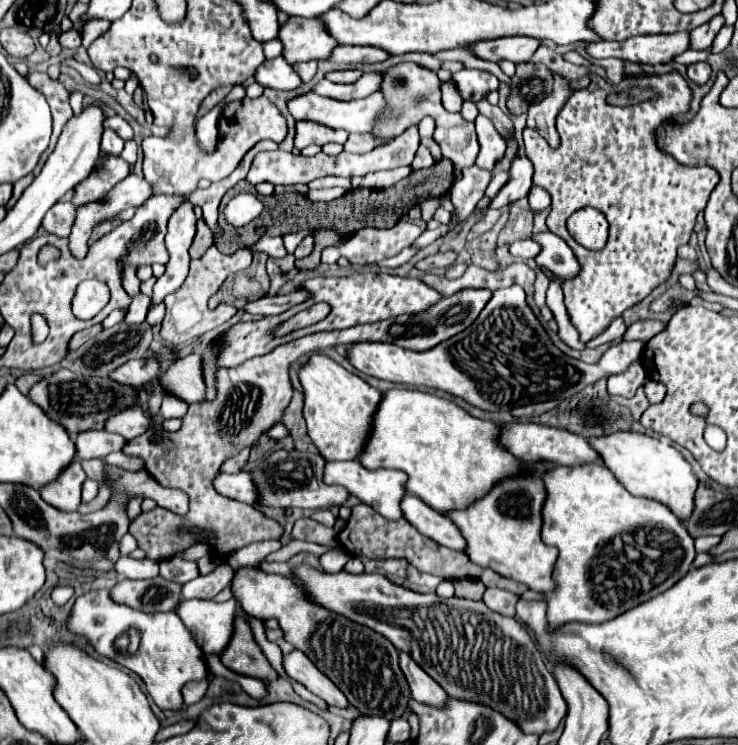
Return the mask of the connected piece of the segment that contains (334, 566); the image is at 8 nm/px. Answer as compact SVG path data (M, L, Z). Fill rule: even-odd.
M332 548L326 552L326 556L320 556L320 564L326 572L340 572L348 560L350 560L350 556L338 548Z

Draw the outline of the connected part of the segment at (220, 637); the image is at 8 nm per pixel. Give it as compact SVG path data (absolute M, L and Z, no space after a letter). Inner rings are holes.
M234 598L222 604L214 600L184 600L178 606L176 614L206 656L220 656L226 650L234 632L234 610Z

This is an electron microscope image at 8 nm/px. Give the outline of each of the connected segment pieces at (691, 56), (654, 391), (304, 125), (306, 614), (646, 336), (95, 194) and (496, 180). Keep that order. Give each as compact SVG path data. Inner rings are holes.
M686 50L684 54L678 54L674 62L678 62L678 64L684 64L684 66L690 66L690 64L696 64L696 62L704 62L704 60L708 58L708 54L710 54L710 50L706 50L706 52Z
M649 379L646 386L644 386L644 390L646 390L646 396L648 396L650 404L658 404L658 402L662 402L662 400L664 400L666 388L664 388L664 384L661 382Z
M298 122L296 124L296 148L302 150L310 144L318 144L324 146L326 143L344 144L348 140L348 132L346 130L332 130L324 124L316 124L316 122Z
M250 566L238 568L234 572L230 588L232 596L252 618L278 618L286 640L302 650L314 662L314 666L324 672L342 690L348 702L362 714L394 720L406 712L412 696L408 682L398 666L398 650L388 638L340 614L308 602L302 588L286 576L266 574L264 570Z
M646 320L646 322L634 322L626 328L626 334L622 336L622 340L640 340L640 342L648 342L650 338L654 338L656 334L666 330L666 322L662 320Z
M108 156L94 174L90 174L86 180L82 180L76 186L76 194L72 202L76 206L84 206L88 202L104 200L108 190L112 190L112 186L122 182L128 174L130 174L130 166L120 156Z
M501 171L490 182L485 196L492 200L509 179L509 171Z

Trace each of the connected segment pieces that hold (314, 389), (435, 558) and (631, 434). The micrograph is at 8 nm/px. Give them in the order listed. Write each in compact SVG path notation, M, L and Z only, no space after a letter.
M322 352L310 354L298 376L304 388L304 420L308 424L308 436L318 452L326 462L354 460L364 448L368 426L372 424L372 414L376 412L382 392Z
M358 504L352 508L352 514L344 526L344 530L338 534L338 542L344 546L344 550L352 556L360 556L362 554L362 542L368 542L368 556L370 558L404 558L406 562L410 562L414 568L418 568L420 572L426 574L434 574L440 576L444 580L460 580L460 578L478 578L486 588L502 588L508 592L514 592L516 596L524 594L528 588L516 580L504 578L488 568L482 568L478 564L472 564L468 560L468 556L464 552L456 552L444 546L438 546L434 540L422 536L414 526L410 526L404 518L400 520L386 520L380 514L376 514L370 506L366 504Z
M622 430L600 438L588 438L588 442L602 458L602 464L616 476L618 482L624 482L624 488L630 490L630 494L666 504L680 520L692 514L698 480L690 464L674 446L634 430Z

